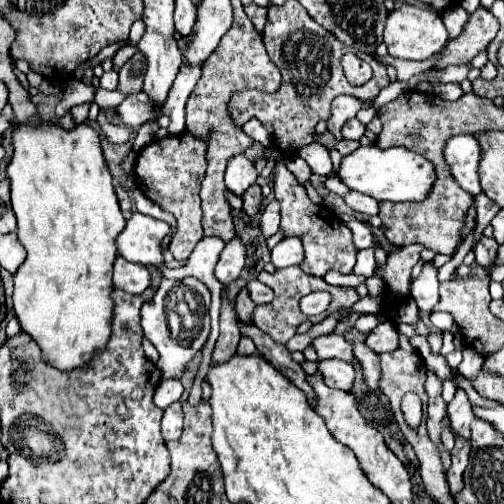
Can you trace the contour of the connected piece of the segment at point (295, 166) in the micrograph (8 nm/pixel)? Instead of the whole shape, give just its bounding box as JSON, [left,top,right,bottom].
[286,157,312,185]

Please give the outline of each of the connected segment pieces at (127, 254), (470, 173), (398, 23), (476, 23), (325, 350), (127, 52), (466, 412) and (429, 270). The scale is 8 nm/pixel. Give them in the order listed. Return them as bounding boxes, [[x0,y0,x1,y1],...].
[[117,212,171,268],[445,134,481,196],[385,4,447,60],[437,8,499,68],[311,334,357,364],[113,44,137,70],[447,390,475,440],[411,262,439,314]]

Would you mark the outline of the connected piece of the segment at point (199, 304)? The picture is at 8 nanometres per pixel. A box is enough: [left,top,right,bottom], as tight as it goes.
[141,278,211,380]

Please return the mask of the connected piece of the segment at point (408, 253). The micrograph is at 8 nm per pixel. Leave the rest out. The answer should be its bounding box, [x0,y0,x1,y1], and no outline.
[377,244,423,306]

